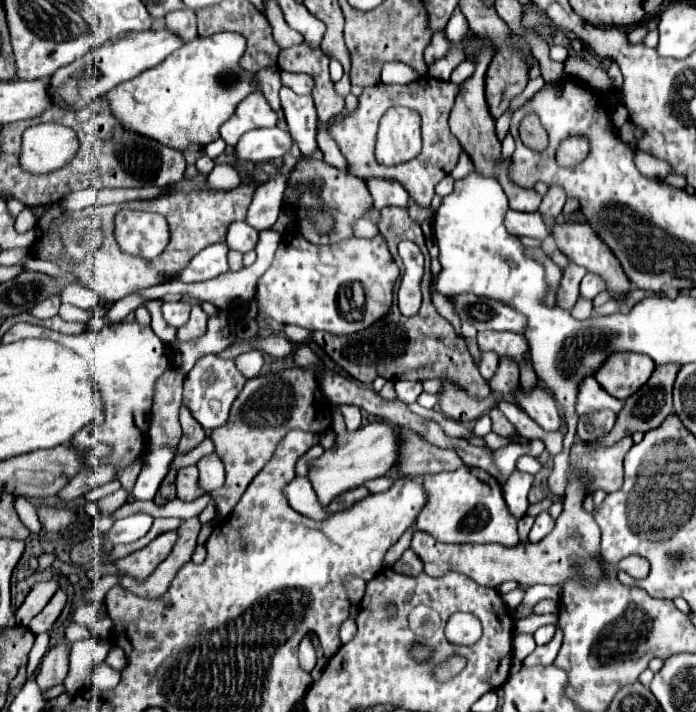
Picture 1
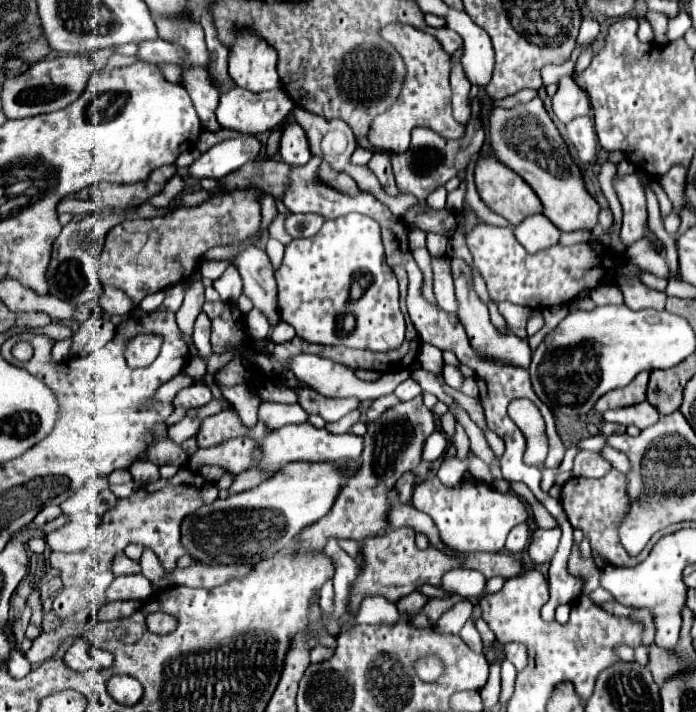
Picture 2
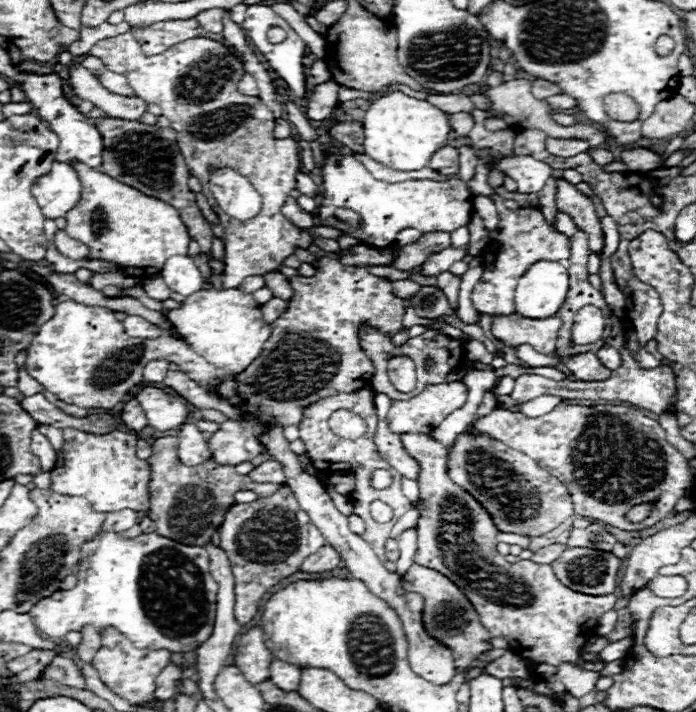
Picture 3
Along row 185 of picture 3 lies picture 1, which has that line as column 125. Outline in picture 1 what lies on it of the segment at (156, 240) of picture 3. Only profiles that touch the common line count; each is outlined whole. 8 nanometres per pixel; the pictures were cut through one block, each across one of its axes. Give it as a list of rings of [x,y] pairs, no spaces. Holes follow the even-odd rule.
[[[232,32],[192,40],[156,68],[112,88],[106,94],[110,110],[126,128],[170,148],[184,150],[190,142],[206,146],[220,136],[218,128],[232,116],[236,106],[248,94],[260,90],[256,74],[240,66],[244,46],[242,36]]]

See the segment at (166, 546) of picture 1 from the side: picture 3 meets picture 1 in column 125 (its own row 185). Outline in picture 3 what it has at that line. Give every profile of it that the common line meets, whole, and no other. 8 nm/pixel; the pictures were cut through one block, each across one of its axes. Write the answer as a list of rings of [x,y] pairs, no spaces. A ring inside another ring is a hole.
[[[558,178],[556,184],[558,184],[558,192],[556,192],[558,210],[572,216],[578,230],[586,232],[592,254],[600,256],[604,250],[604,232],[600,228],[600,218],[594,214],[592,200],[588,196],[580,194],[576,190],[576,186],[566,182],[564,178]]]

